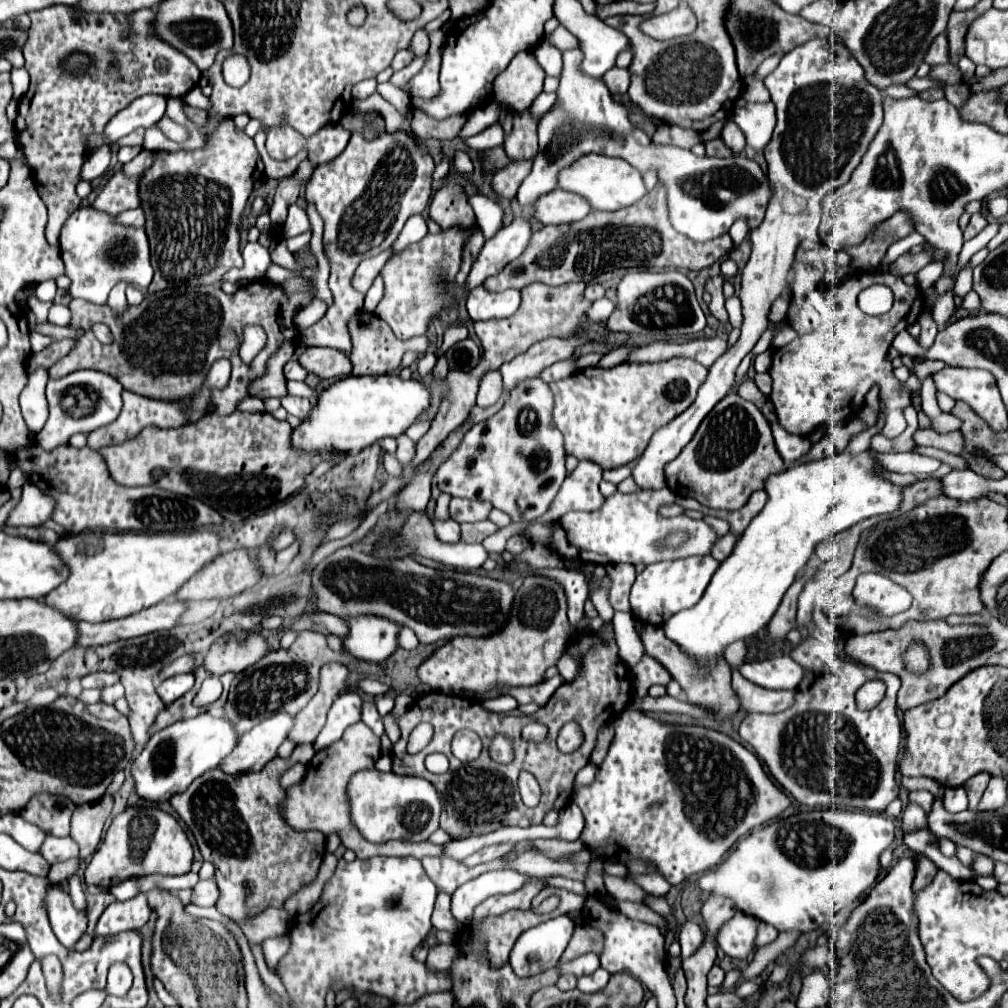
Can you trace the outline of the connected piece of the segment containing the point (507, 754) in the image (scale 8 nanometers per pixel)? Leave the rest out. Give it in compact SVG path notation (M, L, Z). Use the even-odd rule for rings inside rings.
M497 735L491 743L491 757L499 763L511 763L513 761L513 745L507 735Z

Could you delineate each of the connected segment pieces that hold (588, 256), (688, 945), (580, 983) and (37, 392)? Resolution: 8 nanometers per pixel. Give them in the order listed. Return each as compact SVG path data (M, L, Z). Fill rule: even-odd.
M657 185L651 193L643 197L637 205L605 213L591 211L583 221L567 225L545 225L533 231L533 237L515 261L511 261L499 275L489 277L483 287L487 291L499 293L509 287L523 289L529 283L541 281L547 285L563 285L569 281L589 283L597 275L617 269L617 267L665 267L665 269L705 269L715 261L733 251L733 241L729 235L721 235L705 245L689 241L689 237L677 233L667 217L665 189Z
M685 923L679 931L679 943L681 943L681 955L693 955L701 945L703 945L705 937L703 931L697 923Z
M599 967L593 975L579 977L579 979L577 979L577 989L583 991L583 993L597 993L597 991L601 991L601 989L607 985L609 977L611 977L609 971L605 971L603 967Z
M39 367L35 373L29 375L29 381L21 391L21 399L19 399L23 419L33 435L39 433L47 421L45 385L47 385L47 369Z

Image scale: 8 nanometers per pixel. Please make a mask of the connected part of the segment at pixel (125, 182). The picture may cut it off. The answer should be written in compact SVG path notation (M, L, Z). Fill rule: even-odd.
M117 171L109 183L105 185L105 189L101 191L101 195L93 201L93 207L97 211L109 213L109 215L117 215L125 209L135 209L139 207L139 195L137 195L137 179L139 177L125 177L123 171Z

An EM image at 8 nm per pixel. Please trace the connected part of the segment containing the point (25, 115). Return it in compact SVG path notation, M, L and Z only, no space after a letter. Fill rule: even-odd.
M45 7L29 13L29 17L31 27L23 45L23 57L25 69L31 75L31 87L25 99L19 99L15 141L33 171L39 197L47 201L47 241L57 245L67 213L75 211L81 203L75 185L81 181L81 165L89 153L85 145L87 137L105 129L113 115L141 95L161 93L165 97L183 97L197 85L201 71L189 57L153 35L151 21L155 13L151 9L131 15L89 13L75 21L71 7ZM69 51L91 55L93 65L85 75L71 77L61 69L61 61Z

